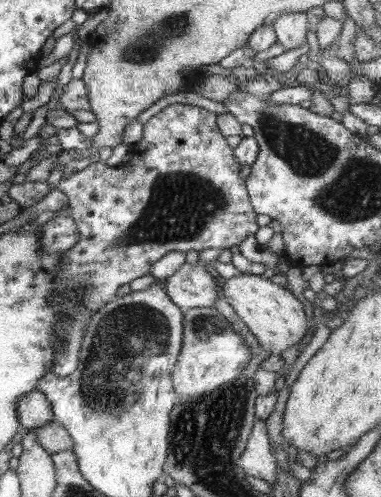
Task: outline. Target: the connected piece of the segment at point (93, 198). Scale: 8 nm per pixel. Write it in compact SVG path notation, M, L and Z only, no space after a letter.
M173 103L143 124L142 140L140 144L133 145L132 154L138 154L142 166L146 168L117 168L118 172L113 174L116 180L104 180L103 161L85 162L56 186L56 190L66 194L71 216L80 232L76 246L61 256L62 266L53 285L53 294L65 292L59 304L61 312L57 312L63 314L63 321L53 326L54 356L51 368L54 374L62 378L77 369L82 338L92 315L116 297L120 286L150 275L152 265L167 252L230 249L239 246L259 229L245 180L238 173L241 164L220 132L216 113L190 104Z

